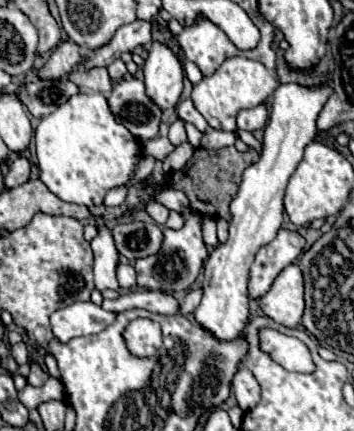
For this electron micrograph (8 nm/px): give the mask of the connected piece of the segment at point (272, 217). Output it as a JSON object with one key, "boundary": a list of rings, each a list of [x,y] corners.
{"boundary":[[[323,81],[315,87],[305,87],[299,83],[279,85],[273,93],[271,115],[263,135],[263,151],[259,159],[243,171],[243,181],[235,199],[231,201],[231,221],[229,239],[219,245],[205,261],[203,279],[203,299],[195,309],[195,321],[221,341],[233,341],[245,329],[249,321],[249,297],[247,279],[249,265],[261,245],[267,245],[281,229],[283,223],[283,197],[287,181],[295,167],[303,159],[303,149],[309,145],[317,133],[315,119],[327,99],[331,97],[331,83]]]}

